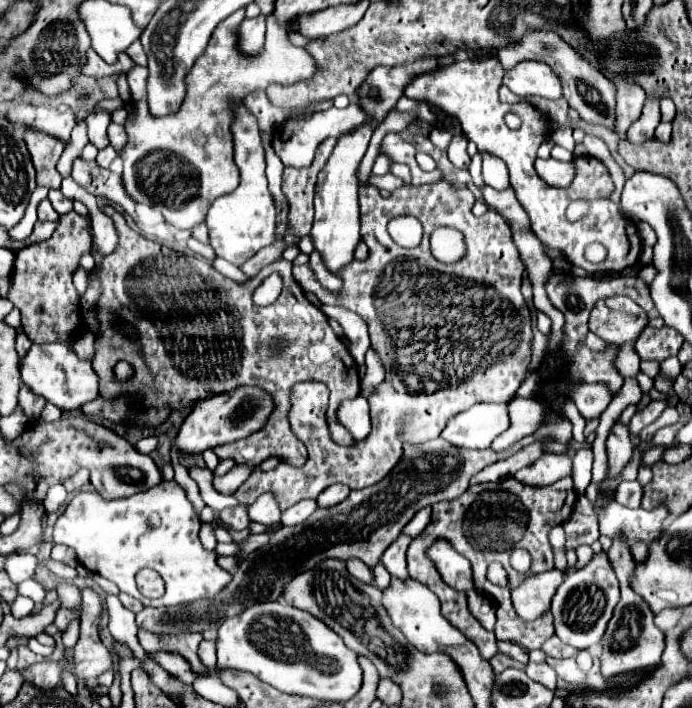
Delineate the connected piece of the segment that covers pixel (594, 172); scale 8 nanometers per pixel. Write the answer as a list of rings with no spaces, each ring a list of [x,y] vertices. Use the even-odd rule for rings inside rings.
[[[484,57],[480,61],[456,61],[448,67],[440,67],[422,75],[416,75],[404,89],[406,97],[426,101],[434,107],[440,107],[448,115],[456,117],[460,121],[460,127],[464,135],[482,147],[482,151],[492,153],[496,157],[502,157],[502,161],[508,165],[510,171],[510,185],[516,191],[518,201],[522,203],[524,211],[530,217],[532,231],[538,235],[538,239],[548,247],[562,251],[568,263],[574,267],[584,269],[586,273],[620,273],[626,267],[632,267],[642,251],[638,229],[622,215],[620,205],[610,201],[610,195],[614,191],[614,181],[606,169],[606,165],[594,157],[582,157],[576,159],[576,179],[572,187],[568,189],[552,189],[548,187],[536,173],[534,161],[536,161],[536,149],[540,147],[540,139],[544,135],[544,127],[548,127],[548,117],[534,107],[532,103],[502,103],[498,97],[498,89],[502,85],[504,69],[498,57]],[[504,113],[514,113],[522,117],[520,129],[510,129],[504,123]],[[586,199],[590,203],[588,213],[580,221],[568,221],[566,219],[566,207],[572,201]],[[592,241],[602,243],[608,249],[608,257],[600,265],[590,265],[584,259],[584,247]]]

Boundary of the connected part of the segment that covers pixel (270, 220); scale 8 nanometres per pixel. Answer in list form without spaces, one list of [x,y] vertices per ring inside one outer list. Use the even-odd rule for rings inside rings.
[[[244,105],[234,109],[232,135],[234,135],[234,163],[240,171],[240,185],[236,191],[232,191],[212,203],[212,207],[206,215],[206,225],[208,225],[208,233],[210,233],[210,245],[214,247],[216,255],[234,263],[236,267],[240,267],[258,249],[262,249],[274,241],[276,211],[274,211],[274,201],[272,201],[272,195],[270,195],[268,183],[266,183],[266,173],[264,173],[266,157],[264,157],[258,123]]]

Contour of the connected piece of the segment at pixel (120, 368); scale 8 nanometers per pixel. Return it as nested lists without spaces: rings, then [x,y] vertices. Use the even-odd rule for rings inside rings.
[[[120,361],[120,363],[114,367],[114,379],[116,379],[116,381],[126,383],[126,381],[128,381],[128,379],[132,379],[132,377],[134,377],[134,369],[132,369],[132,365],[130,365],[130,363]]]

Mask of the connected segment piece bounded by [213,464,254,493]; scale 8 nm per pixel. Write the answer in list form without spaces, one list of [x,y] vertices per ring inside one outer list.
[[[240,464],[234,465],[224,476],[215,476],[213,485],[220,493],[234,493],[246,479],[248,475],[254,471],[254,467]]]

